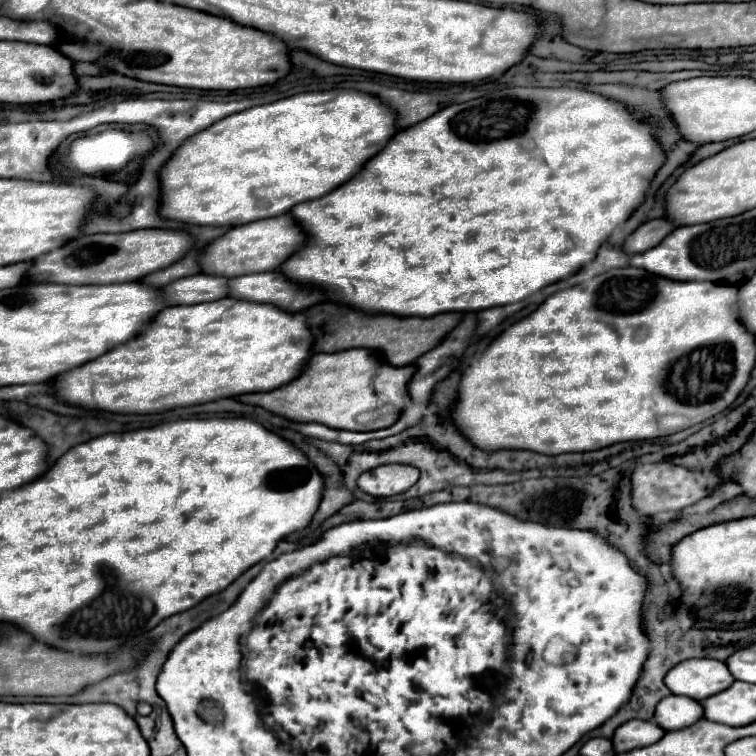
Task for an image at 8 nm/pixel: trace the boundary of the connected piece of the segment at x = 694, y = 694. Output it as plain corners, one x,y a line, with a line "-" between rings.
684,660
676,664
664,678
664,684
672,694
688,696
692,700
706,700
734,682
730,670
718,660

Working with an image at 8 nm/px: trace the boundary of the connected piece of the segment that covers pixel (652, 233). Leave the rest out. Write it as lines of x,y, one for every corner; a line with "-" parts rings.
660,218
660,220
650,220
646,224
642,224
640,228
636,228
626,240
622,250
632,256
632,254
640,254
646,252
654,246
658,246
658,242
662,242
662,238
666,238
666,234
670,234
670,230
674,230
674,224

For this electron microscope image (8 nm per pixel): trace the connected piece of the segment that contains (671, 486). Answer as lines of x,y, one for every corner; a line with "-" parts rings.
658,462
658,464
642,464
634,470
632,474
632,502
634,508
644,514
644,516
654,516
654,514
678,514
686,506
696,504
708,494
706,484
702,484
694,472
686,470
684,466
674,466
668,462

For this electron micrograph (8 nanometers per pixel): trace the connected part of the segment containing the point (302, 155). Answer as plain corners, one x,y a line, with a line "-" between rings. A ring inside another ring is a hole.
356,90
304,92
304,94
296,94
296,96
290,96
290,98
276,100
272,104
248,108
244,112
238,112
238,114
232,114
232,116
226,116
226,118
214,122
210,128
190,136
186,142
182,142
182,146
178,146
178,150
174,150
174,154
166,160
166,164
158,172
158,180
160,180
158,214
166,220
176,220
176,222
194,224
194,226
242,226
246,222
286,214
292,206
296,206
300,202
306,202
306,200
320,198
320,196
328,194
330,190
338,188
342,182
348,182
364,166
364,162
368,158
378,154
388,144
388,140
394,136
394,132
396,132
396,114
384,102
380,102
376,96
368,96
368,94
362,94
362,92
356,92

